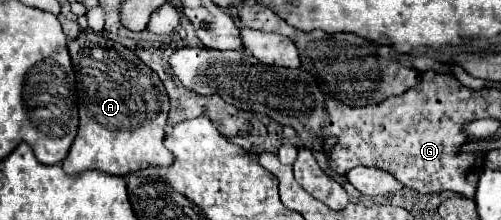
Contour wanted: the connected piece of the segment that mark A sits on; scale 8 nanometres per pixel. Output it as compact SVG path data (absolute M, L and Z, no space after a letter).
M93 32L71 40L69 54L77 76L81 120L77 138L61 164L63 170L69 176L87 170L127 176L149 166L171 166L173 154L163 146L169 96L161 78L135 52Z

